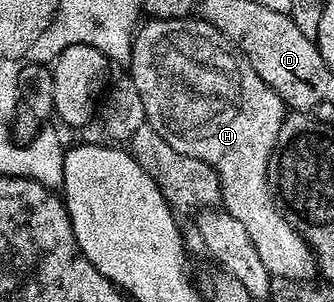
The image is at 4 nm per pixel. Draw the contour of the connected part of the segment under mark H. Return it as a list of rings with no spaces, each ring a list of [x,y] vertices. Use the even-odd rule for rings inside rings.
[[[202,18],[148,19],[132,40],[131,67],[130,77],[134,85],[138,85],[138,93],[142,93],[147,126],[160,132],[160,136],[170,141],[178,153],[198,157],[218,173],[223,210],[242,221],[269,275],[280,281],[315,280],[318,275],[316,254],[293,229],[270,182],[270,164],[274,159],[278,133],[284,124],[286,104],[270,85],[266,85],[266,81],[262,81],[262,77],[258,77],[248,58],[222,32],[214,29],[214,25]]]

